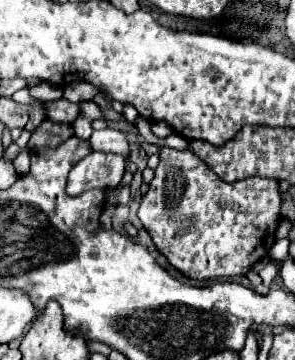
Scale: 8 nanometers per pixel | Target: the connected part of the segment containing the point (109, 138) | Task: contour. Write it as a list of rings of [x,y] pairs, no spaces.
[[[113,128],[95,130],[89,142],[91,142],[91,148],[101,148],[101,152],[123,154],[123,158],[129,160],[129,142],[119,130],[113,130]]]

